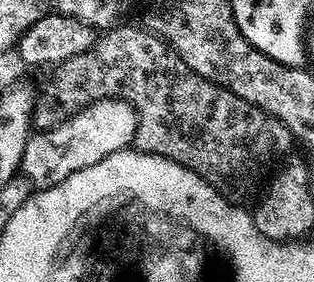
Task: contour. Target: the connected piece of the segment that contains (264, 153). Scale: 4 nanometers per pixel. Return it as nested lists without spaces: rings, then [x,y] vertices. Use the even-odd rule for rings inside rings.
[[[110,27],[94,39],[93,45],[86,52],[75,54],[75,58],[67,58],[48,73],[49,81],[42,86],[41,92],[39,88],[39,95],[33,101],[32,127],[37,130],[53,128],[68,116],[74,116],[80,108],[91,106],[97,100],[125,100],[137,112],[136,147],[146,148],[150,157],[162,156],[171,158],[171,162],[179,162],[184,168],[191,169],[199,174],[199,178],[215,186],[215,190],[237,202],[244,201],[244,196],[251,195],[261,183],[264,185],[270,173],[295,147],[293,135],[289,133],[287,126],[283,126],[281,120],[259,110],[259,106],[239,98],[239,94],[231,94],[231,90],[219,88],[210,80],[192,72],[187,62],[183,62],[183,58],[179,58],[152,31],[144,27],[121,27]]]

